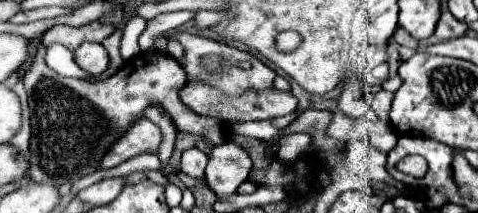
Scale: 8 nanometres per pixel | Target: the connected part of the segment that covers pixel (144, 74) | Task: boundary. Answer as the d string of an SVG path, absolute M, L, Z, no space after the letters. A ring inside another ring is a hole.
M157 51L139 53L113 77L95 83L63 77L49 69L41 55L35 55L23 83L31 109L31 145L27 153L31 181L61 185L93 173L105 151L149 105L161 105L173 117L179 131L205 137L213 145L225 141L221 121L201 117L181 103L177 91L187 83L187 75L173 57Z

